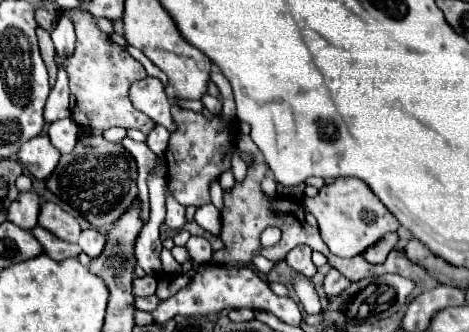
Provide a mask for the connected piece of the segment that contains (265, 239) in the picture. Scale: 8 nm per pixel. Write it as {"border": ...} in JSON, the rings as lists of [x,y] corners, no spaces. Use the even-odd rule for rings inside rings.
{"border":[[[268,227],[261,234],[261,243],[263,247],[276,244],[281,238],[281,231],[277,227]]]}

